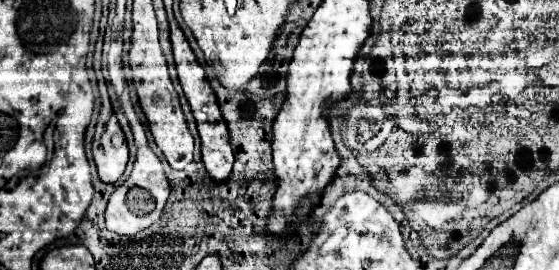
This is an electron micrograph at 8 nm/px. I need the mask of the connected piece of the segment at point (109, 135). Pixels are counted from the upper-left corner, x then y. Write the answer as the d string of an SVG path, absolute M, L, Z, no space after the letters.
M110 99L102 101L102 111L96 123L96 135L92 143L94 163L98 177L104 183L114 183L122 177L128 163L128 145L122 127L112 111Z

